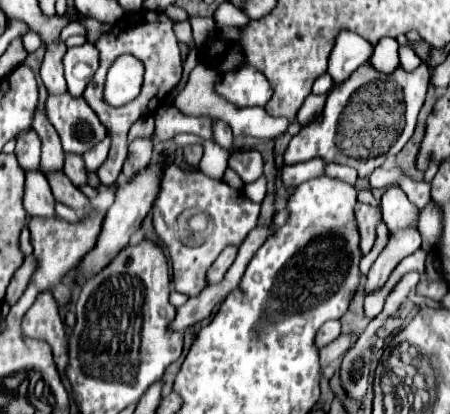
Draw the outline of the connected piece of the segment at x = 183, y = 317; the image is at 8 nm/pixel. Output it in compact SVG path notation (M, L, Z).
M256 227L254 231L248 233L246 241L242 243L242 247L238 249L238 255L234 259L234 263L230 265L230 269L226 271L226 277L220 285L214 285L214 287L206 287L200 295L192 297L186 305L178 307L176 309L176 317L174 321L170 323L170 329L176 331L176 333L182 333L184 329L200 323L202 319L208 319L212 314L214 305L220 303L240 281L242 277L242 271L246 269L250 257L254 255L254 249L258 249L258 245L262 245L262 241L272 233L272 227L268 229L262 229L262 227Z

